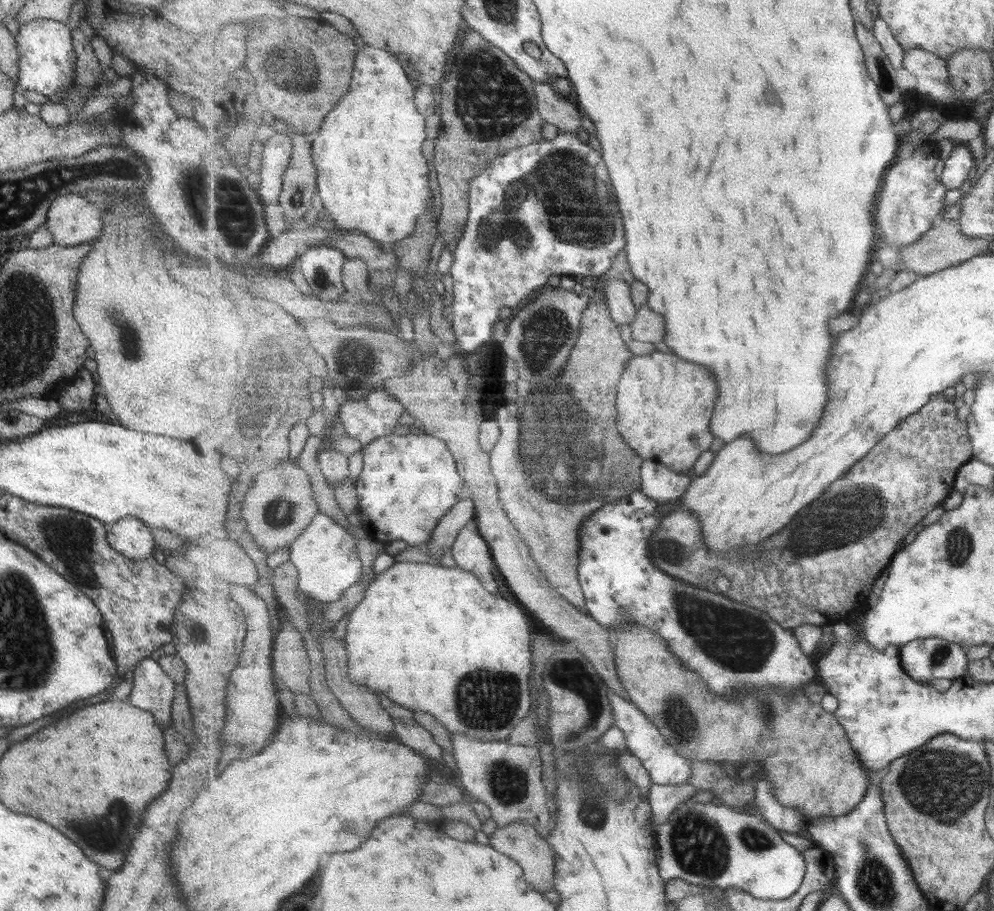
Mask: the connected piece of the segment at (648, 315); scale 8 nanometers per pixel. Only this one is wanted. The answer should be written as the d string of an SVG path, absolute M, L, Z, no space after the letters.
M648 306L638 309L636 319L629 325L632 339L646 343L664 342L667 336L666 317Z

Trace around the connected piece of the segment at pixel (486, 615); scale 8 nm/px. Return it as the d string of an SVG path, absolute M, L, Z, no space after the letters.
M396 562L382 573L376 575L365 593L365 598L355 605L346 624L346 642L349 674L355 684L363 684L371 689L375 695L385 695L392 698L399 705L411 711L424 711L434 716L441 722L448 732L454 734L466 734L479 741L508 741L513 729L529 717L531 712L531 688L529 678L533 672L531 664L531 626L529 618L523 612L521 603L512 603L507 598L491 594L483 586L478 576L472 572L457 567L443 567L440 564L417 562Z

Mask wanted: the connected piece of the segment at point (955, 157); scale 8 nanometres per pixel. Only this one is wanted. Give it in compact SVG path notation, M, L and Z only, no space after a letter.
M963 144L953 148L947 160L944 161L944 168L939 180L949 189L963 186L967 180L971 168L978 164L978 148L976 145Z

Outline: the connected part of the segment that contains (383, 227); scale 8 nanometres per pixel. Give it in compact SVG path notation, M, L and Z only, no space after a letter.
M367 44L360 47L356 56L350 89L339 101L339 104L324 118L322 129L317 132L318 135L313 141L318 174L318 193L324 204L325 216L331 218L339 229L343 229L343 231L361 231L363 235L377 241L381 248L389 250L393 250L397 243L415 233L417 221L429 211L429 205L431 205L431 199L433 199L433 188L431 188L431 180L429 180L429 164L427 164L427 158L424 155L424 142L427 141L427 132L425 132L426 116L421 114L415 106L415 86L411 84L410 76L407 76L403 67L400 59L392 51Z

